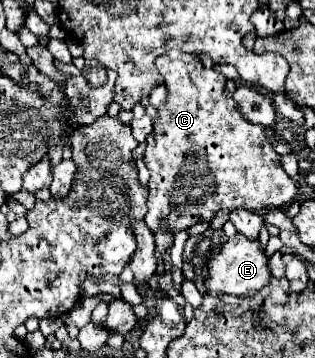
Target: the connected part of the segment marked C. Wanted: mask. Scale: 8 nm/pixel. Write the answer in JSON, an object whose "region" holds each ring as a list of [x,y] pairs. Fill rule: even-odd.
{"region":[[[170,51],[156,59],[156,67],[164,77],[168,97],[166,105],[158,107],[158,117],[154,119],[154,133],[148,135],[144,161],[150,169],[148,181],[148,213],[144,217],[146,225],[156,237],[156,273],[164,275],[162,255],[172,247],[174,233],[184,231],[200,221],[210,221],[220,209],[250,209],[250,211],[268,211],[268,209],[284,209],[292,205],[298,197],[298,189],[294,181],[284,173],[280,155],[274,151],[270,137],[266,135],[266,127],[254,125],[242,117],[238,103],[232,97],[224,95],[226,77],[214,69],[204,69],[202,63],[182,51]],[[162,221],[168,223],[170,231],[162,227]]]}

